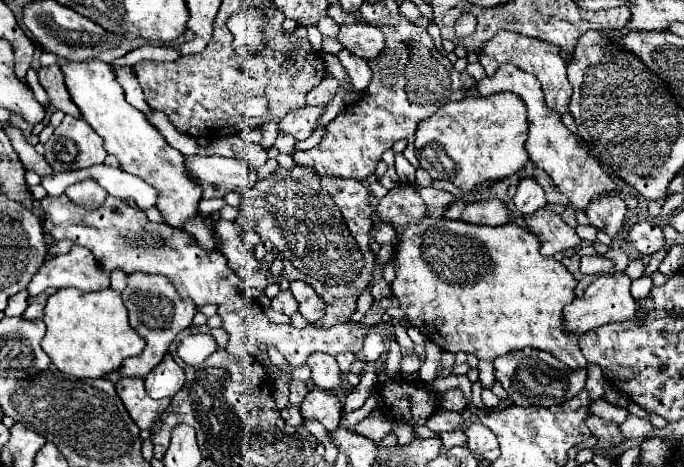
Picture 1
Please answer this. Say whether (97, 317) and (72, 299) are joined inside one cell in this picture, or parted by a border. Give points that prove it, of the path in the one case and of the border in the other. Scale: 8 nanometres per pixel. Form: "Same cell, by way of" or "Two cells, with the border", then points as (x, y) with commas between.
Same cell, by way of (82, 313)

